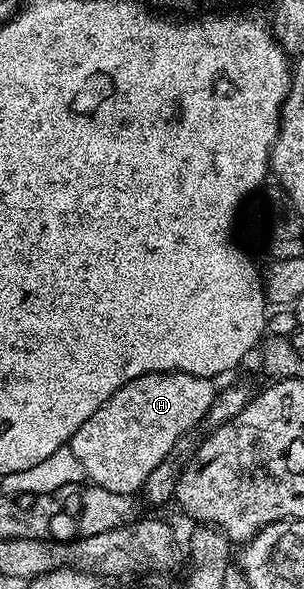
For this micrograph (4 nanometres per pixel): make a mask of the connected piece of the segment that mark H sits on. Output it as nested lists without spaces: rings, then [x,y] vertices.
[[[183,371],[148,373],[128,381],[70,438],[69,448],[80,461],[83,476],[117,495],[141,492],[152,469],[170,458],[172,445],[205,420],[216,394],[215,380]]]

